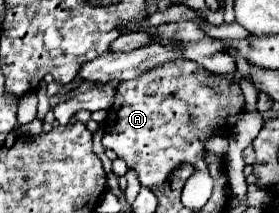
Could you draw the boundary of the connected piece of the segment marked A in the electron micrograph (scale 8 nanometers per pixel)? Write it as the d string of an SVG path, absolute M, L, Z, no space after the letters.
M177 59L167 61L153 71L131 79L121 81L115 93L115 103L109 109L107 121L105 121L105 135L103 135L103 147L111 149L121 157L127 167L137 171L137 177L143 187L157 187L163 181L167 181L167 175L175 171L175 167L189 163L189 165L203 165L205 163L205 143L209 137L229 137L231 129L235 129L237 121L243 117L243 105L245 97L241 93L239 83L231 83L219 75L213 75L205 67L199 67L197 63L191 63L189 59Z

